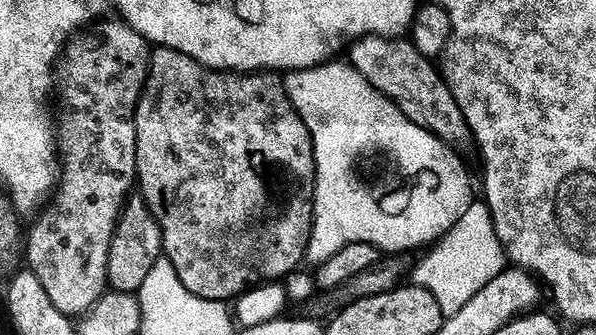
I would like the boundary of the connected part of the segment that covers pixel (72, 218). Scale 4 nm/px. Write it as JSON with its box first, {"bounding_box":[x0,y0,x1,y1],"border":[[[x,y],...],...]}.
{"bounding_box":[22,18,153,317],"border":[[[101,18],[95,25],[73,34],[63,48],[62,58],[58,63],[58,95],[60,91],[60,103],[64,106],[64,112],[61,113],[60,117],[58,115],[58,153],[61,157],[58,163],[58,178],[50,195],[52,204],[48,208],[45,206],[31,220],[33,223],[29,227],[27,225],[26,238],[22,243],[22,251],[24,247],[24,255],[28,258],[27,270],[32,271],[34,277],[38,277],[38,282],[42,285],[42,289],[46,289],[46,297],[50,297],[50,301],[54,304],[54,309],[58,309],[69,317],[83,315],[104,294],[108,280],[108,250],[112,244],[112,234],[116,231],[116,219],[120,216],[120,209],[124,206],[126,196],[133,190],[134,184],[137,182],[135,169],[135,111],[144,88],[144,82],[148,76],[148,66],[152,61],[153,48],[149,44],[148,38],[135,31],[129,23],[124,22],[123,18],[110,18]]]}

